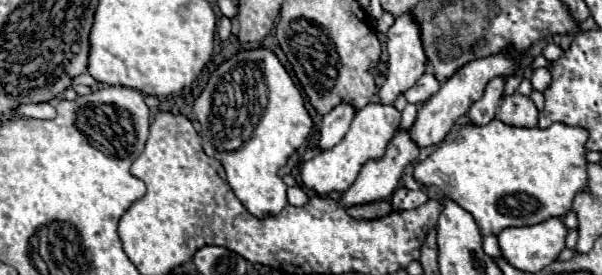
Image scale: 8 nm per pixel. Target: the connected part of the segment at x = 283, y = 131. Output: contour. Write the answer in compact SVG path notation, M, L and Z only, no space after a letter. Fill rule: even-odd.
M253 49L239 51L231 59L223 61L211 73L209 83L195 99L193 111L201 123L205 153L221 161L229 175L229 185L243 207L257 219L277 215L287 205L287 185L277 171L285 167L291 153L307 141L313 129L313 119L305 109L305 99L277 55L269 49ZM251 59L257 59L261 69L255 67ZM259 113L265 113L261 123Z

